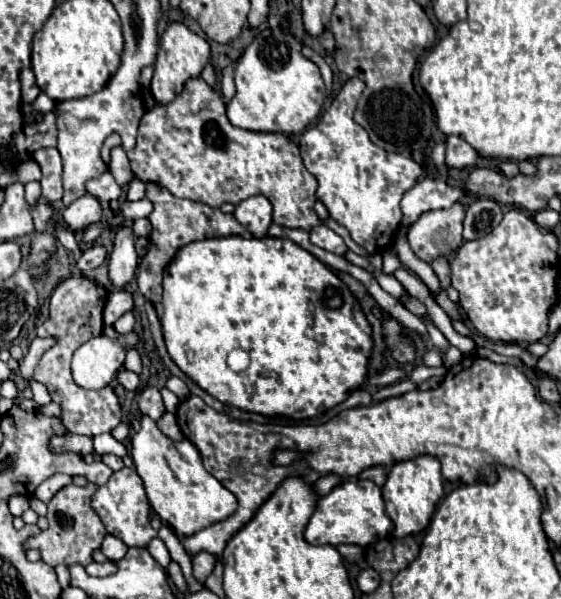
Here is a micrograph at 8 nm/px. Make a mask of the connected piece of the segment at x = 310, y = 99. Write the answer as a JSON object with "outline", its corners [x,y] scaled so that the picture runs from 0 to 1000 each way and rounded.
{"outline":[[[508,45],[458,58],[458,65],[433,85],[419,112],[419,162],[405,172],[405,195],[419,212],[465,222],[526,225],[554,209],[579,172],[579,139],[569,112],[544,98],[537,68],[529,68]]]}

